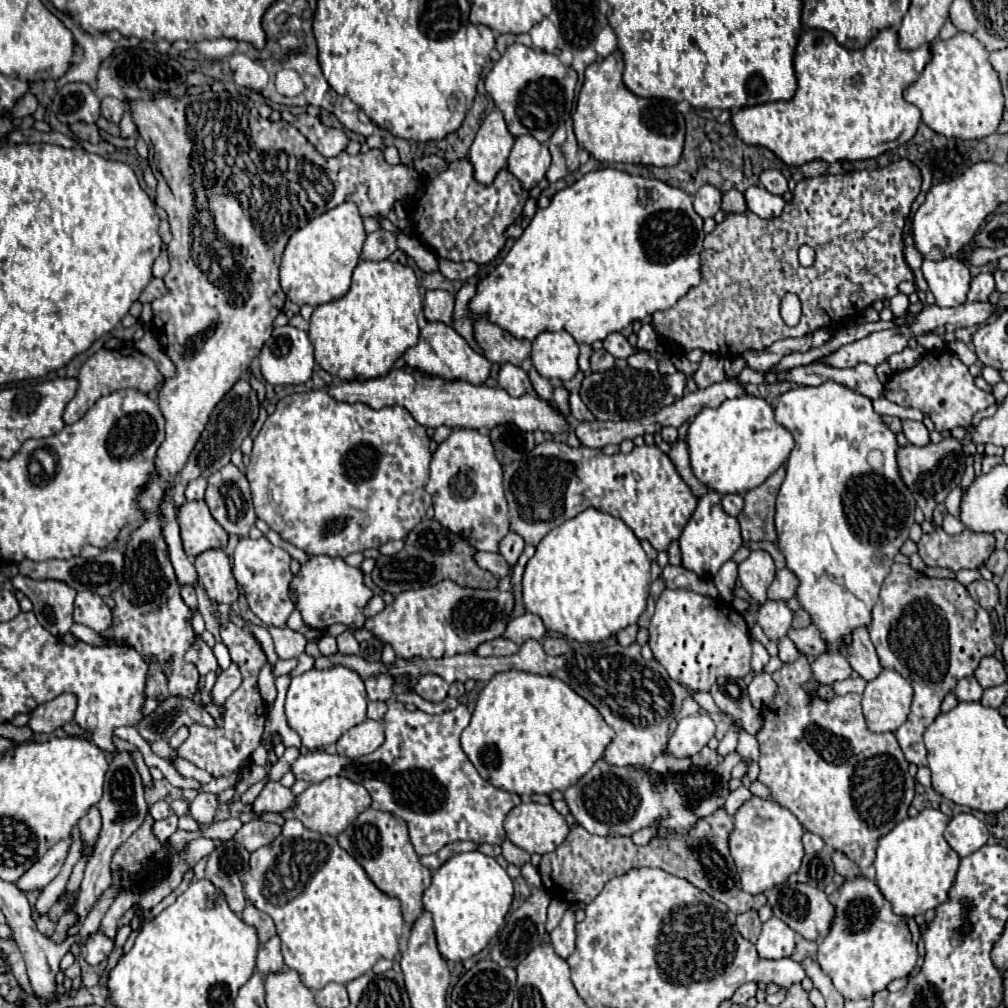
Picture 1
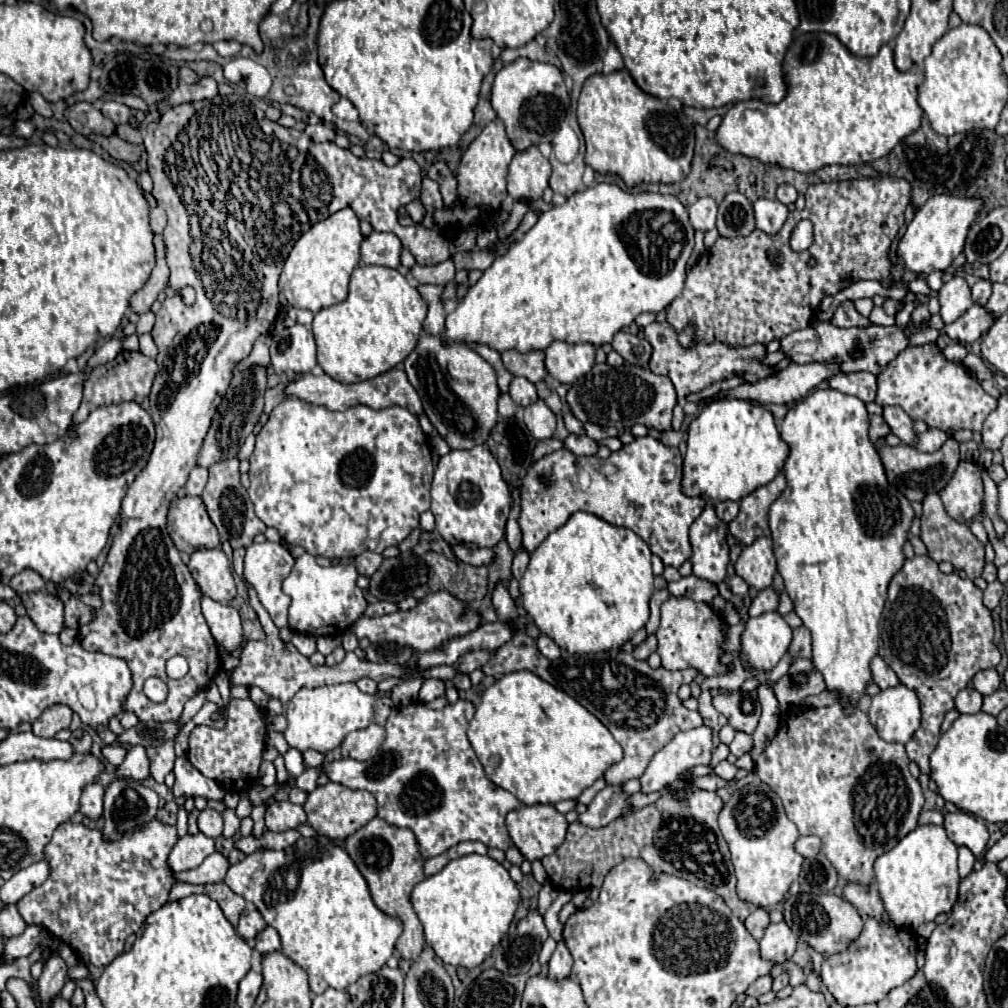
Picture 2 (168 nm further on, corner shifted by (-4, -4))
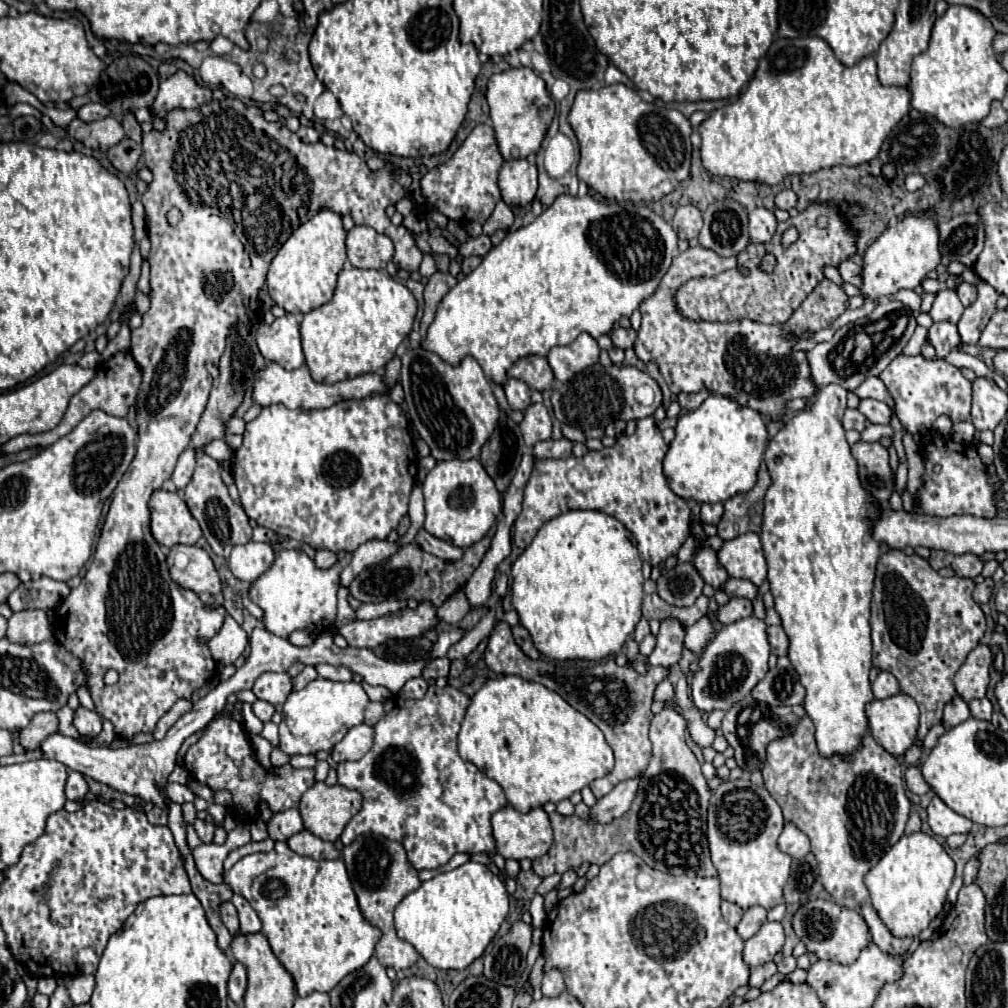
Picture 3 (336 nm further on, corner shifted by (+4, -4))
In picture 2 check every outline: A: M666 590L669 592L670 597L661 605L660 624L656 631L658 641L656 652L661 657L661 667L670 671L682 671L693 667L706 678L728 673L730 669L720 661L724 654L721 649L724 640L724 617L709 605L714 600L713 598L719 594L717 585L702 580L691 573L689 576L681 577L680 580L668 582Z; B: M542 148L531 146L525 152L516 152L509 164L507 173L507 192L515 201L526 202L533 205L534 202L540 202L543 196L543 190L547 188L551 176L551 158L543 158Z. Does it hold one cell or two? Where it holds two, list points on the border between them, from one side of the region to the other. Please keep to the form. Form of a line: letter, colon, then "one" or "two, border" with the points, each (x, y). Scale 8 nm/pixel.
A: two, border (670, 596), (690, 597), (695, 601), (702, 601), (708, 604)
B: one

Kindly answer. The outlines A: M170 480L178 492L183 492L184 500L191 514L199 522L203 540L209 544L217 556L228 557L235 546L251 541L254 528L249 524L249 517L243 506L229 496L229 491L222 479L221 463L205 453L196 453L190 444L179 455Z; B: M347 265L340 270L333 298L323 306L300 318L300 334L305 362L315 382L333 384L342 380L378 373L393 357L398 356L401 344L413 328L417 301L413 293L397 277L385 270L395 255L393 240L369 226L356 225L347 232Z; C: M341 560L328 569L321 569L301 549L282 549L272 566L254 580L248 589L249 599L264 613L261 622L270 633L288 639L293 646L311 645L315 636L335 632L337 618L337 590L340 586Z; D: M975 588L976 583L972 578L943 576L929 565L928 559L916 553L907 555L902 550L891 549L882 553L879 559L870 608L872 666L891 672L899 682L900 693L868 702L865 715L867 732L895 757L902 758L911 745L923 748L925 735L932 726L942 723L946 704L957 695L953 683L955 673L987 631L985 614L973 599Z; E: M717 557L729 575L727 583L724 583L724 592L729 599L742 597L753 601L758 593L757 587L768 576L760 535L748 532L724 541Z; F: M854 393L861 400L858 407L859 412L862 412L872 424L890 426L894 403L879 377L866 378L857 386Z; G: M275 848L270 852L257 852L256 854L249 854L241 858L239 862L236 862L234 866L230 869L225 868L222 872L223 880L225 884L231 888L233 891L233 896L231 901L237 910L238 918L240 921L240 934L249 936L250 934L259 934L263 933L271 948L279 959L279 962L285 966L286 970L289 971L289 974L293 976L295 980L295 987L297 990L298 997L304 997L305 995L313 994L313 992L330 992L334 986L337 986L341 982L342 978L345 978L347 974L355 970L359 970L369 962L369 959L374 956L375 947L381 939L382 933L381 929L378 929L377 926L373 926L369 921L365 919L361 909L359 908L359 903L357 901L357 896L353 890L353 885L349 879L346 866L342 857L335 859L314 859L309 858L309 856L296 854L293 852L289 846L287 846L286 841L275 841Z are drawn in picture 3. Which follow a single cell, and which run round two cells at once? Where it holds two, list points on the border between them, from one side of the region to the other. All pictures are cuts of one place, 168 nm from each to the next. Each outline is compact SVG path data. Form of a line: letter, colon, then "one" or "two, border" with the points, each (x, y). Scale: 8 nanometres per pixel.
A: two, border (197, 454), (192, 475), (183, 491)
B: two, border (347, 264), (349, 263), (361, 268), (384, 270)
C: two, border (314, 636), (309, 631), (296, 630), (288, 636), (288, 639)
D: two, border (900, 692), (907, 693), (914, 700), (919, 711), (919, 722), (913, 740), (914, 744)
E: two, border (729, 577), (748, 579), (757, 586)
F: two, border (861, 400), (867, 397), (880, 399), (891, 407)
G: two, border (233, 893), (238, 893), (258, 915), (262, 932)

